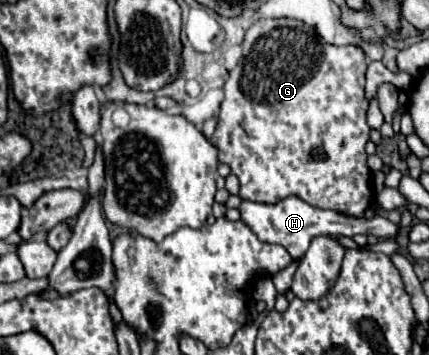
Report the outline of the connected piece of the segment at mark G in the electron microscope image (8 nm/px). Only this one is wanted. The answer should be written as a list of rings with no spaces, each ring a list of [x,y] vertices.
[[[263,18],[257,20],[245,34],[243,40],[243,58],[239,60],[239,64],[229,72],[229,78],[223,86],[225,90],[225,98],[221,102],[221,110],[219,110],[219,124],[215,128],[215,134],[211,136],[211,142],[217,146],[219,150],[219,162],[227,164],[231,168],[231,174],[235,174],[239,178],[241,184],[241,192],[239,196],[243,200],[251,200],[251,202],[265,202],[265,204],[277,204],[289,196],[297,196],[303,202],[321,208],[321,210],[335,210],[339,214],[345,216],[355,216],[361,218],[365,214],[365,210],[369,208],[369,204],[373,202],[373,188],[371,188],[371,170],[367,168],[367,154],[365,154],[365,144],[369,142],[369,126],[365,120],[367,114],[367,106],[369,100],[365,98],[365,70],[367,70],[369,60],[365,58],[365,54],[361,52],[361,48],[355,46],[331,46],[325,44],[317,32],[301,22],[301,20],[293,20],[293,18]]]

